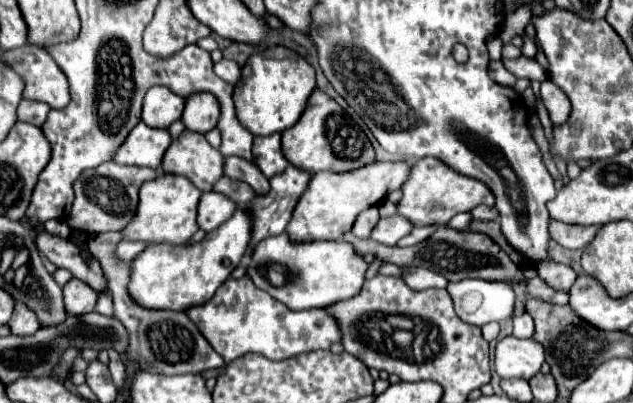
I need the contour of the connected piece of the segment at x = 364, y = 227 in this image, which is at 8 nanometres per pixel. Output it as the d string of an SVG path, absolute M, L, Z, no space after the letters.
M371 206L367 208L365 212L361 212L355 220L355 226L353 226L353 234L359 236L359 238L369 238L371 230L373 230L373 224L377 224L379 220L379 212L377 212L377 206Z

